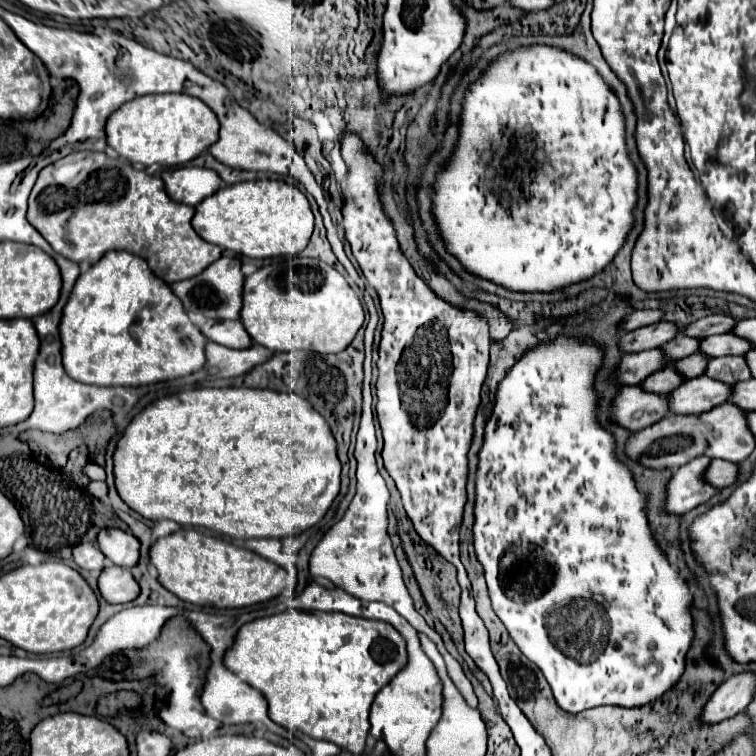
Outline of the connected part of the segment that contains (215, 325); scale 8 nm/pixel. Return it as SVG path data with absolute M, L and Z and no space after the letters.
M207 320L207 324L201 326L201 332L209 340L229 348L247 348L253 344L241 320Z

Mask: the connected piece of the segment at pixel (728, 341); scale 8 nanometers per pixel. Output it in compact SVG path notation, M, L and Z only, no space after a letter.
M733 332L727 334L719 334L719 336L709 336L701 342L701 352L717 358L717 356L739 356L739 354L747 354L749 348L755 348L749 340L743 340L741 336L735 336Z

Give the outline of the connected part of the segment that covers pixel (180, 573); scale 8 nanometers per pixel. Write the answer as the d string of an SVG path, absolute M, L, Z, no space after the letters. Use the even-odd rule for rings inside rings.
M181 528L171 536L159 538L151 546L151 564L159 570L159 582L169 592L197 606L245 608L267 602L287 590L287 572L279 564L193 528Z

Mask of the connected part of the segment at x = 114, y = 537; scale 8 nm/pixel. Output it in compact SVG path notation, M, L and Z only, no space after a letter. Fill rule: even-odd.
M109 528L99 532L97 546L101 552L121 568L133 568L139 562L139 540L131 532Z

